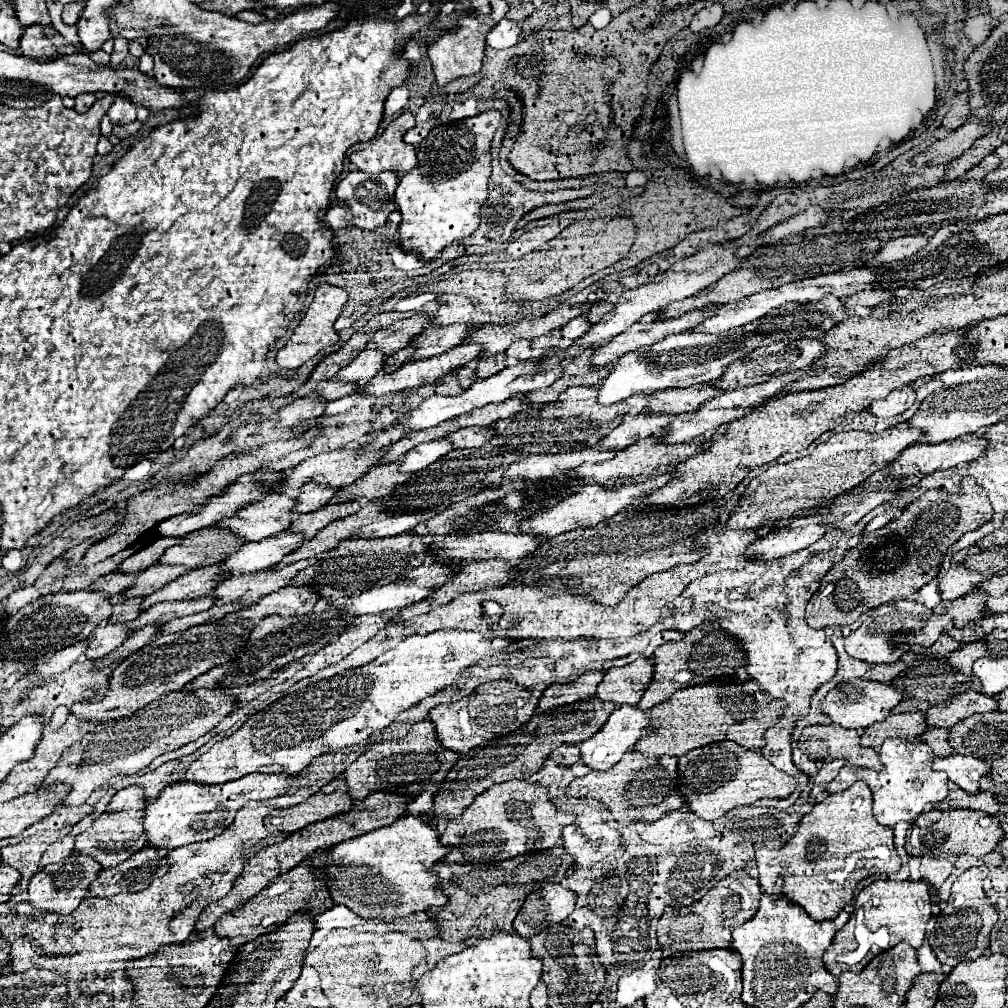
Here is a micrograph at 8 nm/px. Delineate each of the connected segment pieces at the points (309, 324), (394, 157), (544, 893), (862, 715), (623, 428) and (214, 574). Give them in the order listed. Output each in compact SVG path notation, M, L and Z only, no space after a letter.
M321 284L317 290L315 290L315 298L313 302L309 304L303 320L299 322L299 326L295 328L293 336L289 338L289 342L277 352L277 364L281 368L299 368L301 364L305 364L307 360L311 360L319 350L323 350L325 346L333 346L337 340L339 340L339 334L335 332L333 328L333 322L337 320L337 316L341 314L343 310L343 304L347 302L347 292L343 288L337 288L337 286L331 286L331 284Z
M403 112L397 120L389 122L381 136L361 144L349 160L363 172L383 172L393 170L395 174L407 174L417 164L415 146L403 142L403 134L415 126L411 112Z
M547 884L539 892L531 892L523 908L513 920L513 928L521 936L533 936L547 926L563 922L575 908L577 894L563 884Z
M855 678L855 680L839 682L821 700L821 710L827 718L831 718L833 724L839 724L843 728L867 728L873 722L885 720L885 716L889 716L889 710L893 706L897 706L901 700L903 700L903 696L887 684L879 684L879 682L873 682L867 678Z
M639 414L633 418L629 416L611 434L601 438L597 442L597 448L599 450L623 450L641 438L653 436L659 428L663 428L663 424L667 424L667 420L671 420L671 414L659 414L659 416Z
M207 566L207 568L195 568L173 580L171 584L165 584L163 588L155 590L153 594L145 596L141 602L141 608L149 608L155 602L165 602L165 600L191 600L205 596L219 584L223 578L229 578L229 574L219 576L219 566Z

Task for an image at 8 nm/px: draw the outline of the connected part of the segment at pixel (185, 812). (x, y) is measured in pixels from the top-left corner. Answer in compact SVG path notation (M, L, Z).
M263 774L243 776L235 782L227 782L215 788L187 782L167 786L161 790L157 800L147 802L147 806L143 808L143 828L147 834L147 844L153 848L173 850L179 846L187 846L191 842L211 840L231 824L235 812L243 808L249 800L275 798L279 794L285 794L285 790L295 790L291 788L289 776L263 776Z

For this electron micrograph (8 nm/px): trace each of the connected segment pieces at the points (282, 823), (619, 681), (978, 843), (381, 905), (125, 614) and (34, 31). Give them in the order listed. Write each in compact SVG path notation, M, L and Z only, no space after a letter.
M319 790L313 796L309 796L307 800L303 800L301 804L295 804L291 808L271 810L269 816L265 818L265 828L291 834L291 832L295 832L311 822L325 820L325 818L331 818L335 814L347 812L347 810L351 810L351 806L353 806L353 800L349 798L349 794L345 798L345 792L343 794L341 792L323 794Z
M637 658L623 668L609 668L597 686L597 696L603 702L631 704L635 706L653 676L653 662L649 658Z
M945 810L945 812L923 812L915 818L907 830L905 850L911 856L937 856L949 858L959 854L985 856L1003 838L1003 830L995 828L995 816L971 812L971 810Z
M401 816L389 826L371 830L351 840L343 840L329 848L319 848L307 858L307 862L311 864L313 874L325 880L325 886L335 904L347 906L351 912L355 912L357 916L365 920L369 918L397 920L411 912L427 910L429 906L437 906L437 908L445 906L447 898L435 892L437 878L431 874L431 868L447 854L449 854L449 848L439 844L439 836L429 824L425 824L421 818L415 818L415 816Z
M125 600L125 602L121 602L121 604L115 604L111 616L109 616L107 620L103 620L101 624L105 624L105 622L125 624L125 622L133 620L133 616L139 614L139 612L141 612L141 610L139 610L139 602L137 602L137 600Z
M31 24L23 30L19 50L23 52L23 56L35 60L49 60L57 56L57 48L53 46L53 42L47 40L47 34L43 32L41 24Z

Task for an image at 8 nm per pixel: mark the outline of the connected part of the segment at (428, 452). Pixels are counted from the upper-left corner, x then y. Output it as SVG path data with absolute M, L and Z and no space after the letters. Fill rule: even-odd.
M437 440L437 442L425 442L415 448L411 448L405 458L399 462L399 472L417 472L427 468L431 462L443 458L453 446L447 440Z

